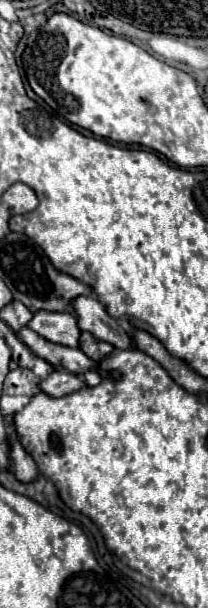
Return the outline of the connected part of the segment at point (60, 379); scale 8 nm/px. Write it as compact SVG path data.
M63 369L53 371L45 381L39 383L39 389L43 393L47 393L49 397L63 397L67 393L73 393L73 391L81 389L81 387L85 387L85 383L79 377L75 377L73 373L63 371Z

